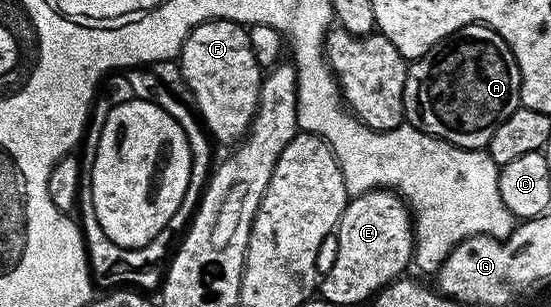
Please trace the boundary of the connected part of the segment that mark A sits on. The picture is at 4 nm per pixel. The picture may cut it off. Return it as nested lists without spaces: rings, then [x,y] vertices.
[[[472,22],[470,26],[456,30],[450,38],[436,42],[423,57],[412,59],[408,63],[405,72],[405,87],[403,88],[403,104],[405,105],[405,122],[414,126],[416,130],[421,130],[433,138],[441,138],[444,142],[449,142],[452,146],[458,146],[464,150],[485,150],[497,125],[503,120],[507,120],[507,116],[511,116],[511,112],[515,112],[521,106],[521,73],[517,67],[515,56],[509,45],[503,40],[503,36],[499,36],[499,32],[495,32],[487,25]]]

